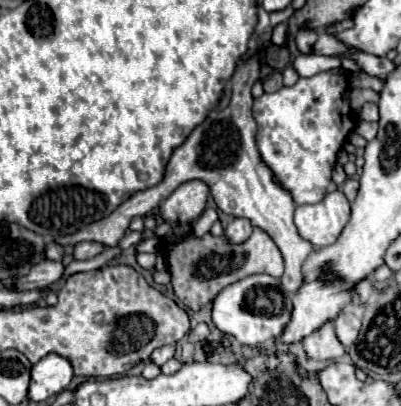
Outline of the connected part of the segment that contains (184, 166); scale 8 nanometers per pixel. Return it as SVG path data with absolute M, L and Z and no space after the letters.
M251 56L243 64L243 68L239 68L231 78L233 96L231 96L229 106L219 112L217 110L209 112L207 118L187 136L187 140L173 150L173 154L167 162L165 176L157 186L133 194L113 214L109 214L97 222L91 222L89 226L83 226L75 234L57 238L55 242L61 246L67 246L67 244L91 240L91 242L99 242L103 246L115 246L123 238L133 216L151 214L159 206L159 202L165 200L179 184L189 182L189 180L203 180L209 184L211 196L215 198L217 208L221 212L239 216L239 218L249 218L253 226L265 230L273 238L273 242L281 250L283 258L287 258L285 272L281 276L281 284L287 292L297 292L303 276L301 276L301 262L295 258L307 258L315 250L315 246L299 236L299 232L293 224L293 212L295 212L297 204L293 202L291 192L285 190L279 182L275 182L273 170L263 162L263 158L259 154L259 148L255 142L257 124L251 114L251 106L253 106L251 86L257 80L259 80L259 58Z

